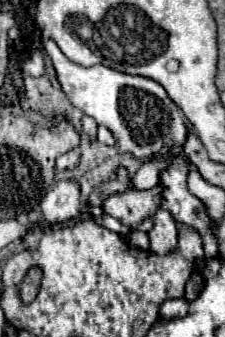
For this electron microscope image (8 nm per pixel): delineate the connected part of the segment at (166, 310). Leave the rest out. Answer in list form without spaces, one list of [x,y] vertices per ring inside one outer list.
[[[170,299],[164,301],[160,307],[160,319],[172,321],[172,319],[182,319],[188,313],[188,301],[186,299]]]

